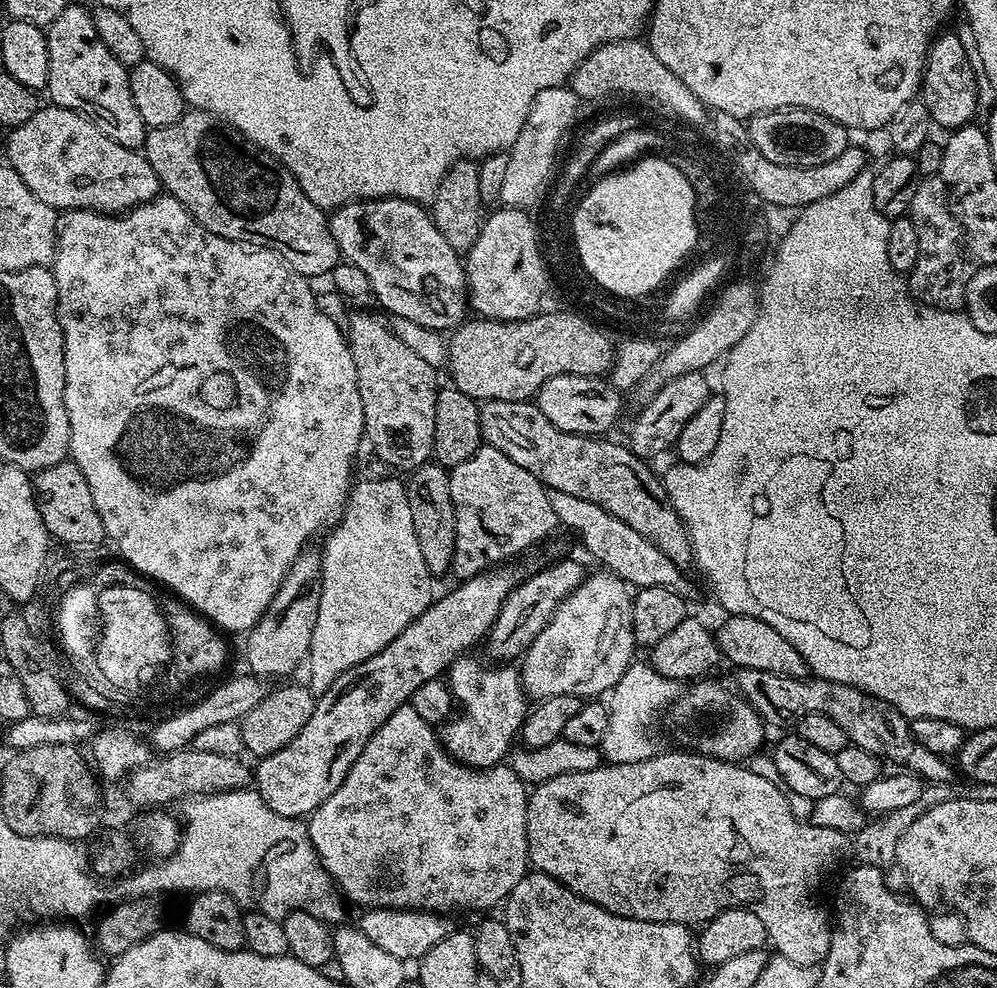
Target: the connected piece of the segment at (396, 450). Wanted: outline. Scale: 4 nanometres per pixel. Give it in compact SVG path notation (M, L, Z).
M353 311L346 329L348 349L352 351L354 366L358 374L358 394L362 398L364 411L364 434L367 443L372 443L376 456L392 468L415 470L429 463L434 453L434 406L436 405L437 369L426 364L418 354L406 346L406 342L396 338L383 319L375 320L364 312Z

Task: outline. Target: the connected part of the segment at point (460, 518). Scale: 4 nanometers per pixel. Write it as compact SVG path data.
M482 446L470 458L466 458L466 462L462 462L458 466L454 466L448 473L450 478L450 498L454 502L454 510L456 511L456 521L458 522L458 530L456 531L456 549L452 555L451 575L456 575L457 581L463 582L470 580L488 571L490 568L496 567L498 564L515 561L520 558L527 548L532 548L535 544L540 544L555 528L558 528L558 521L554 514L554 506L550 506L550 498L548 497L549 489L545 488L544 483L538 478L534 478L534 474L530 474L530 470L522 470L522 466L518 466L518 462L510 462L510 458L506 458L506 454L502 454L502 450Z

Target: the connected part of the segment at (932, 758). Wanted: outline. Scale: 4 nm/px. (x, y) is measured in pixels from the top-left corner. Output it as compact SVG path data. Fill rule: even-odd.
M741 668L735 675L735 687L739 695L748 701L765 725L795 725L806 714L826 714L826 718L830 718L830 722L835 722L842 729L842 734L846 734L849 744L858 745L862 750L880 757L881 761L893 760L894 763L901 764L901 769L915 773L929 784L947 784L953 779L952 768L948 765L951 763L945 757L926 750L926 746L922 746L922 742L914 738L908 717L894 710L894 706L890 706L885 700L833 680L799 680L749 668Z

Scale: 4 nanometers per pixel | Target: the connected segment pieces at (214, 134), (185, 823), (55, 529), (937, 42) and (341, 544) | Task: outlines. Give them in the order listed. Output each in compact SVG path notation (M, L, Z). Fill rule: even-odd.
M188 110L170 126L147 129L142 153L160 179L161 189L182 202L188 213L210 230L210 234L274 250L298 274L309 278L327 277L334 266L341 263L340 247L338 242L334 242L329 213L314 206L314 202L298 186L294 174L290 174L282 162L245 140L238 129L225 124L215 114Z
M251 787L239 788L233 792L219 792L213 796L202 796L192 798L183 805L184 816L182 815L182 835L180 845L176 847L176 851L170 856L163 857L159 862L152 862L149 868L133 871L131 874L123 877L120 892L124 898L160 898L163 892L188 892L187 894L195 894L198 892L225 892L235 898L240 903L241 908L262 914L270 914L270 918L283 921L286 914L292 911L305 912L306 914L314 914L314 918L323 920L329 926L336 926L341 923L340 920L344 916L345 901L342 899L341 893L335 884L332 883L332 877L329 876L323 865L320 864L320 858L312 845L312 839L308 837L308 826L303 819L293 818L290 816L279 816L274 814L274 810L270 810L264 805L264 800L260 793Z
M65 462L49 468L41 468L39 472L35 473L34 487L36 489L36 505L42 514L42 522L46 526L48 535L53 541L61 540L64 546L105 543L102 518L98 514L98 506L94 506L94 494L90 494L90 482L86 482L82 470L78 470L76 464Z
M941 31L928 48L922 81L922 99L930 110L933 125L940 127L941 124L942 127L948 128L947 130L955 130L977 119L976 103L980 100L980 88L976 85L978 72L970 59L969 45L967 48L954 33L948 31Z
M396 478L357 481L348 497L343 518L331 529L321 553L321 580L318 619L311 635L311 650L306 661L310 676L306 686L319 698L342 674L368 661L385 649L412 621L432 604L434 583L419 549L407 485Z

